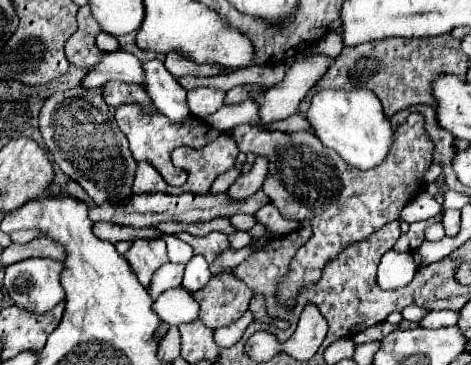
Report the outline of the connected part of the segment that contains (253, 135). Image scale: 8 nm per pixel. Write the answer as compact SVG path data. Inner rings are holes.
M413 113L405 125L401 125L395 131L393 147L389 149L389 155L385 157L385 163L377 165L369 171L357 171L355 167L349 167L335 151L321 145L321 141L311 131L297 131L297 133L283 133L283 131L269 131L269 129L257 129L249 125L237 125L233 129L233 137L237 141L237 147L241 153L253 153L269 159L269 173L263 181L263 191L271 199L271 203L279 209L279 213L289 221L305 221L309 219L313 223L313 243L305 243L295 257L289 263L287 275L281 279L277 287L277 301L285 309L293 309L297 303L297 295L301 289L317 283L321 279L321 271L325 263L333 261L349 243L357 243L367 239L373 231L381 229L385 223L391 223L399 219L401 209L407 205L405 195L413 191L413 195L425 191L423 175L429 169L433 161L433 143L427 139L423 129L423 115Z

